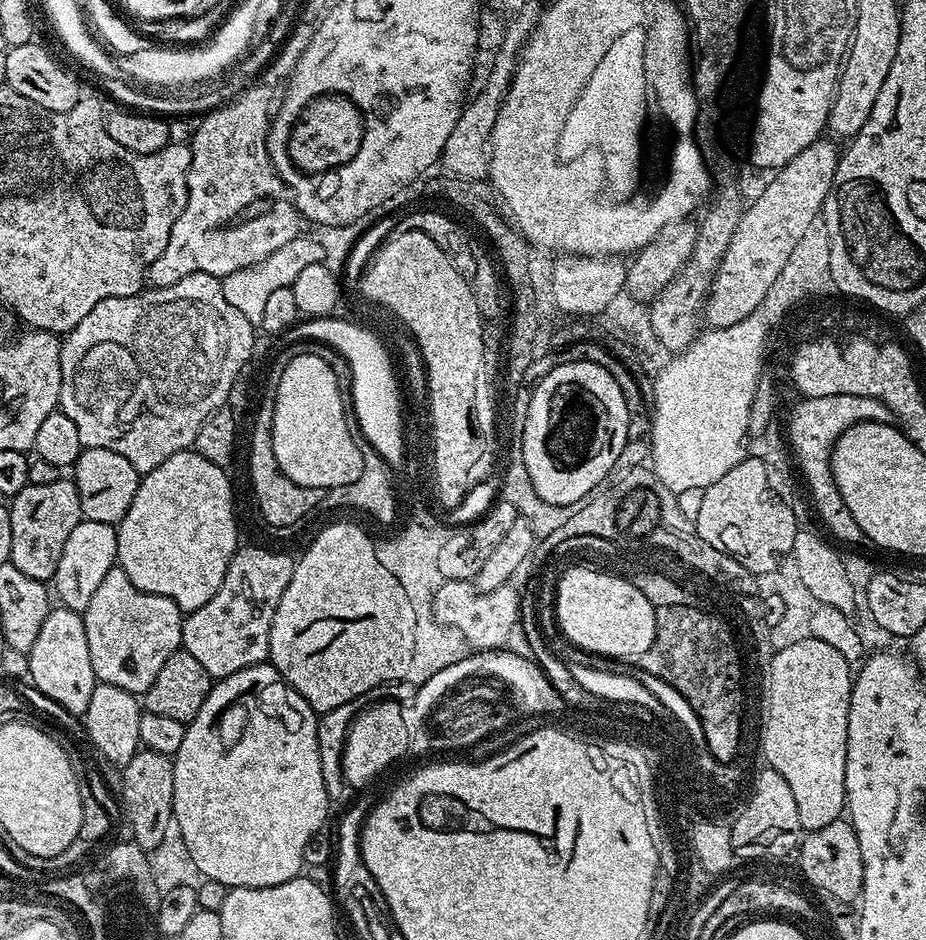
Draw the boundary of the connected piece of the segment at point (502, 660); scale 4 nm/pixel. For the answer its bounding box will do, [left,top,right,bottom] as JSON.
[403,648,565,724]

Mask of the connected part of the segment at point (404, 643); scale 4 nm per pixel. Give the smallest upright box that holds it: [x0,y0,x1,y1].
[268,524,415,714]

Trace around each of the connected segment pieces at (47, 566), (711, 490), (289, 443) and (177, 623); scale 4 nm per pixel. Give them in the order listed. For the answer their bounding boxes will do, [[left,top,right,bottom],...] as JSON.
[[8,478,82,581],[694,458,798,574],[272,352,363,489],[82,566,185,694]]

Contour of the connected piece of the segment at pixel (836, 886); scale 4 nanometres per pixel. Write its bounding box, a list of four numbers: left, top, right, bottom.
[798,818,864,901]

